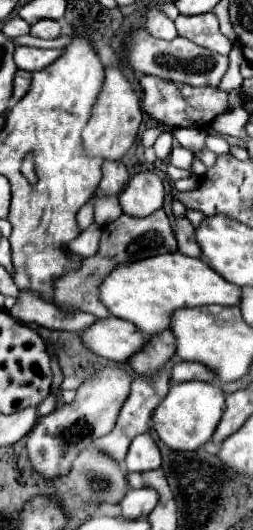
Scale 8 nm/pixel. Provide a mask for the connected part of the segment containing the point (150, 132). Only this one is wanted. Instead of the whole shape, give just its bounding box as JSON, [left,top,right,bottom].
[142,125,170,147]

